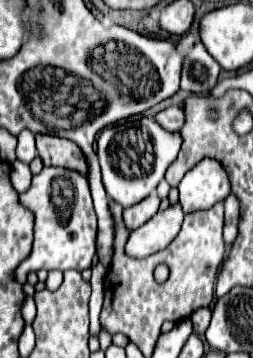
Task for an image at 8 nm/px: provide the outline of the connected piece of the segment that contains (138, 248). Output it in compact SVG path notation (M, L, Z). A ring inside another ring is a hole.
M173 205L167 207L163 213L155 213L155 217L149 223L131 231L125 243L125 255L139 259L165 249L165 245L169 245L169 241L173 241L173 237L179 233L181 223L181 205Z

